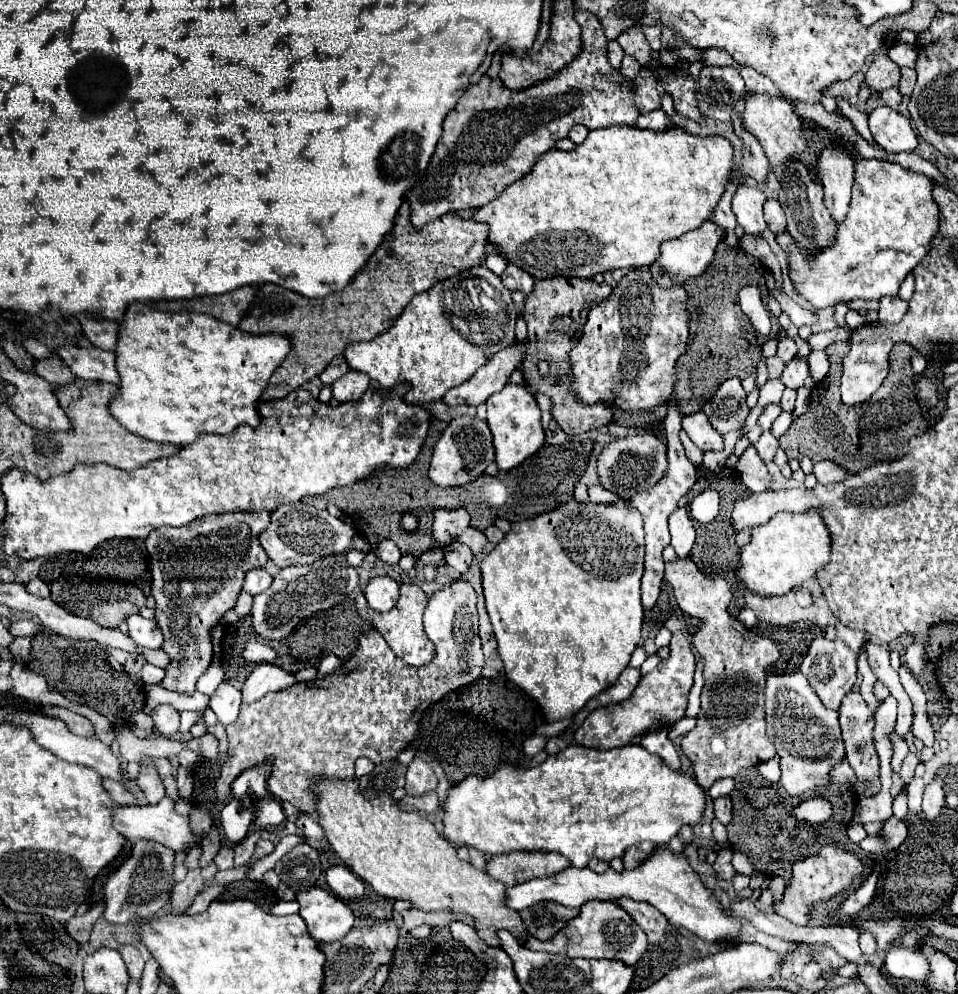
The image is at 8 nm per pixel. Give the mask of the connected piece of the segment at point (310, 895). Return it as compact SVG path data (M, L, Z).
M314 887L306 893L298 893L296 901L300 903L300 917L306 921L310 935L320 943L332 943L348 935L354 923L350 907L330 895L328 891Z

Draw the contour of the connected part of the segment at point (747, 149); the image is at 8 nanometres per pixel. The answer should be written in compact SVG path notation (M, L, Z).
M742 97L742 99L738 101L738 105L736 105L736 109L732 109L734 133L736 133L736 135L742 139L742 143L744 143L742 163L732 169L732 181L744 181L746 177L752 177L752 179L756 179L758 183L766 183L766 179L768 179L768 159L766 159L762 147L758 145L758 139L744 129L744 123L742 123L744 103L746 103L746 97Z

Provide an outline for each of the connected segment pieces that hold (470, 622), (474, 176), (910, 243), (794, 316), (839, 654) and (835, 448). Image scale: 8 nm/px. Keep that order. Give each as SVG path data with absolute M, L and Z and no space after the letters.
M458 581L436 591L424 609L423 626L428 639L434 643L434 659L428 665L422 667L406 665L396 657L386 639L376 629L370 629L358 637L358 647L354 655L346 659L328 677L320 677L308 683L294 683L286 691L270 693L254 703L242 703L238 719L226 727L230 757L222 765L220 777L216 779L216 799L228 801L232 791L232 781L244 769L270 761L268 791L280 801L290 801L300 811L302 809L314 811L316 805L314 797L310 795L312 793L310 785L312 779L316 779L318 775L324 773L334 779L352 779L354 761L358 757L368 757L374 763L382 763L384 759L396 759L398 753L404 751L418 737L420 719L424 711L450 691L458 691L474 683L484 669L484 655L478 637L476 593L470 583Z
M576 9L576 21L582 27L582 53L566 65L554 83L538 83L534 87L528 87L524 91L510 91L500 79L490 79L484 75L478 83L470 85L468 91L460 97L456 107L446 115L446 121L442 123L442 137L436 145L436 151L432 155L432 161L428 165L428 171L422 181L416 183L416 187L408 193L408 203L412 211L412 225L416 229L422 229L430 221L460 209L474 209L486 205L486 201L492 201L498 193L502 193L510 183L522 179L530 167L538 161L540 155L554 149L554 143L564 139L568 131L574 125L584 125L590 131L602 129L610 125L628 125L636 127L638 109L634 107L634 93L626 81L606 59L606 47L608 41L604 37L604 29L598 23L598 19L592 13L578 11Z
M858 159L856 161L856 181L852 189L852 203L844 223L838 225L836 245L816 253L812 259L804 259L796 249L788 233L780 233L776 243L790 255L790 277L800 295L810 299L816 309L824 309L834 303L850 303L854 299L882 299L886 295L898 295L900 283L906 275L928 255L930 241L938 231L938 207L932 197L934 179L908 171L898 163L880 159Z
M774 289L774 297L778 299L782 311L790 317L790 321L796 325L796 327L802 327L802 325L808 325L808 327L814 327L818 323L818 317L816 313L808 311L808 309L802 309L798 303L794 303L786 293L780 293Z
M818 637L810 643L808 653L800 665L800 671L810 677L810 685L814 687L816 695L822 699L822 703L828 709L838 709L844 695L852 689L854 681L856 681L856 653L840 639L826 639L826 637Z
M842 343L830 345L826 353L830 355L830 373L812 389L808 411L800 415L796 423L780 437L780 447L786 451L788 459L832 459L854 475L866 469L870 463L894 461L902 457L908 449L908 439L928 429L928 423L924 421L916 399L914 373L910 367L914 347L898 343L890 351L890 373L886 381L880 385L878 393L870 401L856 407L848 407L840 401L838 381L842 375Z

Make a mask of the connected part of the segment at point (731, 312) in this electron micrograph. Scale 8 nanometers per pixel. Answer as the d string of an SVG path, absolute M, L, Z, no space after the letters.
M720 241L718 249L716 249L716 257L710 263L710 267L700 277L684 283L686 291L688 291L688 311L692 313L692 317L690 317L690 339L688 339L686 353L676 363L678 381L674 385L674 395L678 395L680 415L692 415L692 413L700 411L704 401L710 399L712 393L726 379L730 379L730 377L746 379L754 371L754 367L760 359L760 347L748 347L746 339L742 337L742 327L746 325L746 315L742 313L742 309L738 305L738 291L746 285L760 285L764 281L766 271L768 269L762 265L762 261L752 257L750 253L746 253L742 247L728 247L724 241Z

